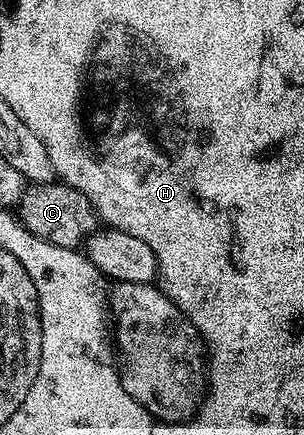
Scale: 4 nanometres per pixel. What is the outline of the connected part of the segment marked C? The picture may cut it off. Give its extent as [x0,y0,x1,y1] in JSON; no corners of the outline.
[16,181,100,248]

